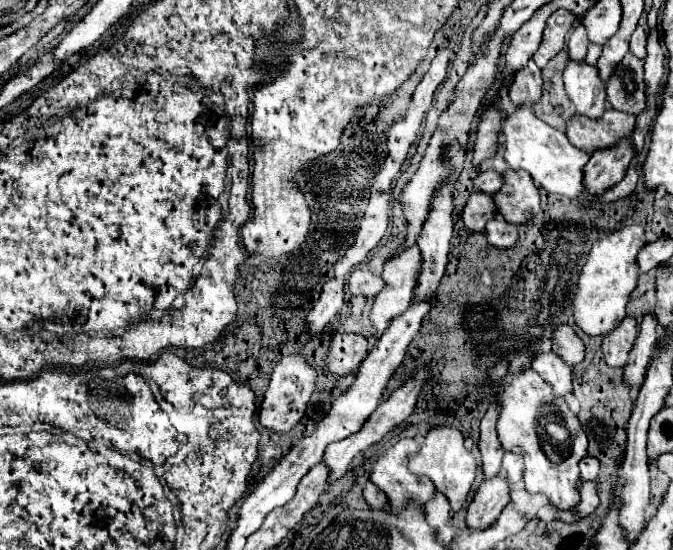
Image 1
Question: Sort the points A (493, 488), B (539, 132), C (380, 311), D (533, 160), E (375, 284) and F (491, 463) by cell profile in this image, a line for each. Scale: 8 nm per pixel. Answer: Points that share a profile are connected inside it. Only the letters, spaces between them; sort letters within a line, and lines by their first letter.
A
B D
C
E
F

